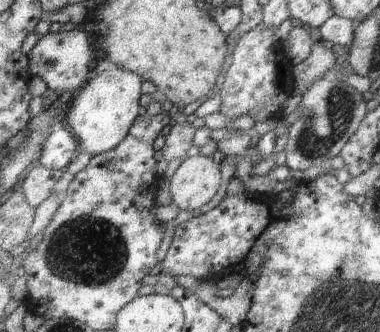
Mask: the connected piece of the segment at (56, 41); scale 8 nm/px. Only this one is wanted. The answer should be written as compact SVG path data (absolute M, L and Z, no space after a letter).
M74 28L72 31L48 32L31 49L31 72L39 76L47 88L56 92L61 99L74 95L91 79L91 69L96 61L89 34Z

